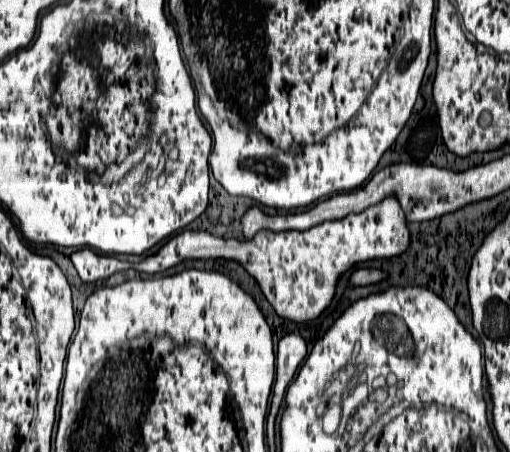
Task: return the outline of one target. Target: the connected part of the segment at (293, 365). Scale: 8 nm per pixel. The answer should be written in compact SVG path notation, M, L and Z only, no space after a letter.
M289 333L279 341L277 347L277 377L273 385L273 399L271 399L271 409L267 415L269 425L275 425L277 413L281 409L281 403L285 399L285 391L289 383L293 381L301 361L307 355L307 343L299 333Z

